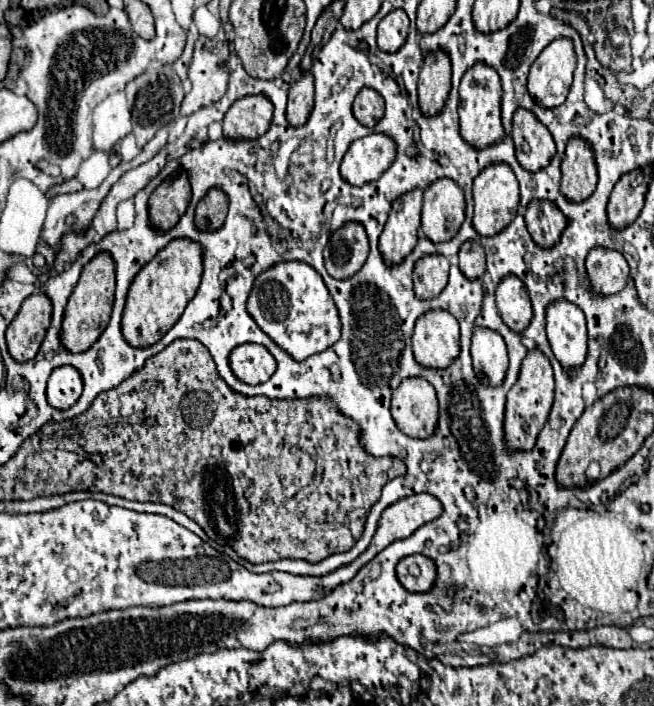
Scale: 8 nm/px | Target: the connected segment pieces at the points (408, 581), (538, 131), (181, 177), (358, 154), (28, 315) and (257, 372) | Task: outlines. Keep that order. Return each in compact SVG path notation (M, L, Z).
M412 554L396 564L396 576L408 592L428 592L436 580L436 566L422 554Z
M524 108L516 110L512 122L512 140L516 146L516 158L520 166L528 172L538 172L546 168L556 154L556 144L546 126L542 126L536 116Z
M180 170L162 182L148 200L150 224L158 230L170 230L178 224L190 202L190 184L186 174Z
M370 134L350 144L340 164L340 176L348 184L368 184L378 180L396 156L394 142L384 134Z
M32 294L24 300L20 312L6 330L8 352L16 362L32 360L44 340L50 324L50 300L44 294Z
M242 344L232 350L230 368L238 380L246 384L262 384L274 374L276 360L264 346Z

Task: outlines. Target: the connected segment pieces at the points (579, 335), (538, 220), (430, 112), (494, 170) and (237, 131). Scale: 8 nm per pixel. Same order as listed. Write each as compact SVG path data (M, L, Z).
M560 300L546 310L546 334L556 360L566 372L580 368L588 352L586 320L578 306Z
M534 200L526 208L524 218L532 240L540 244L540 248L552 248L552 244L560 242L560 236L566 228L566 218L554 204Z
M432 52L418 78L418 100L424 116L436 116L444 110L450 92L450 60L444 52Z
M508 164L488 166L476 176L474 180L474 228L480 236L494 236L496 232L502 232L516 218L518 204L520 204L518 180Z
M246 96L236 100L224 116L224 138L256 140L264 136L272 124L272 102L266 96Z

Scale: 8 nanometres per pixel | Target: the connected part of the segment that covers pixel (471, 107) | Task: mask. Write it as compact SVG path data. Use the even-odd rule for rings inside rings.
M476 64L472 66L462 82L460 82L460 134L472 148L488 148L488 144L496 144L504 138L504 128L502 128L502 118L500 118L500 78L494 68L486 64Z

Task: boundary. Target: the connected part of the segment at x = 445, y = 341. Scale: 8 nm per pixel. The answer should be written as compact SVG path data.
M434 310L424 314L412 336L414 358L424 368L448 368L460 354L460 328L452 314Z

